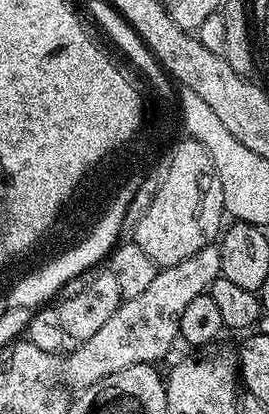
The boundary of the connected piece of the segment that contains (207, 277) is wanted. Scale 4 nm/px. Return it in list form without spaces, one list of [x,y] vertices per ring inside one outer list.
[[[216,244],[194,252],[194,256],[182,260],[182,264],[157,269],[154,281],[139,296],[123,299],[114,316],[110,316],[90,340],[79,343],[77,350],[67,351],[68,359],[62,362],[63,385],[79,392],[106,376],[114,376],[114,372],[122,372],[122,368],[159,363],[159,358],[166,357],[180,338],[180,321],[186,304],[199,294],[211,291],[214,280],[219,277],[220,247]]]

